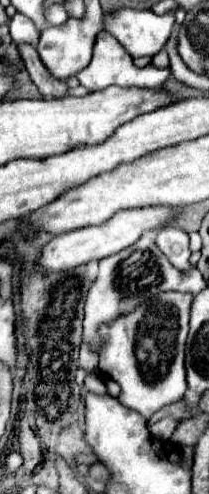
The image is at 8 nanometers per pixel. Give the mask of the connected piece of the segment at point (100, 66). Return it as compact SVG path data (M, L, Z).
M99 32L95 48L93 48L93 58L87 64L87 68L83 68L79 72L79 82L87 88L87 90L103 90L107 86L139 86L139 88L161 88L165 84L165 80L169 78L169 68L155 68L153 64L145 66L145 68L137 68L133 64L133 58L127 54L127 50L109 34L109 32Z

